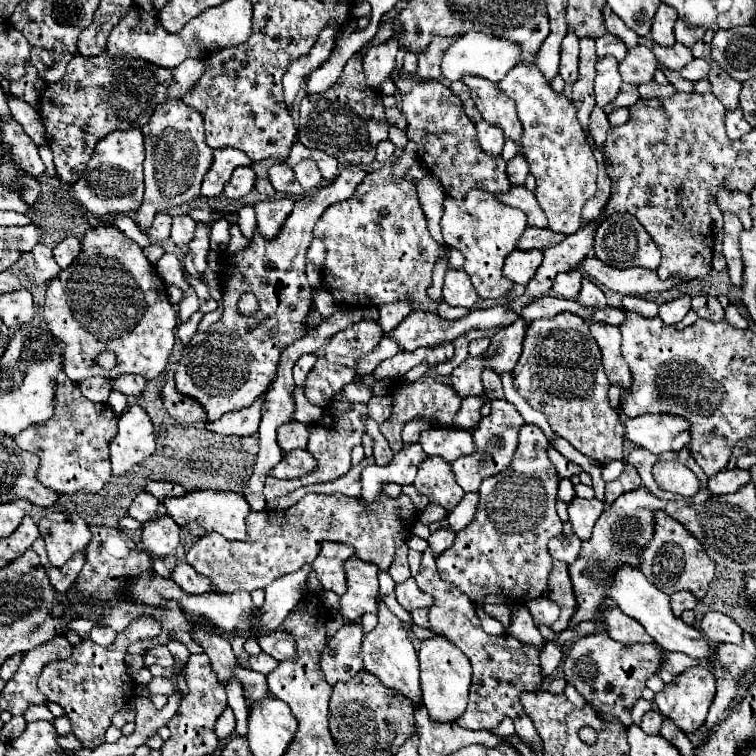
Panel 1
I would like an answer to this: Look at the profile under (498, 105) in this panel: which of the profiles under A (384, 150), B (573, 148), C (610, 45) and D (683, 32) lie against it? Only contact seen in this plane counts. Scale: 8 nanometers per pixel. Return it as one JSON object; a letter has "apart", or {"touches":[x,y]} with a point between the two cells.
{"A":"apart","B":{"touches":[516,112]},"C":"apart","D":"apart"}

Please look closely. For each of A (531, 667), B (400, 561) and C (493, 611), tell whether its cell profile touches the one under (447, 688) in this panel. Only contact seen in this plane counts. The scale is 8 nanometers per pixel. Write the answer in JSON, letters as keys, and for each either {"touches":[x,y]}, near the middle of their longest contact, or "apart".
{"A":{"touches":[470,664]},"B":"apart","C":"apart"}

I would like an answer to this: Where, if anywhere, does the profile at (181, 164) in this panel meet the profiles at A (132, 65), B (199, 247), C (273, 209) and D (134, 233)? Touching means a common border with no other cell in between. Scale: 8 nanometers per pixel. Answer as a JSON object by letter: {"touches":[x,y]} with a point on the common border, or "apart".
{"A":{"touches":[158,105]},"B":"apart","C":"apart","D":{"touches":[139,225]}}

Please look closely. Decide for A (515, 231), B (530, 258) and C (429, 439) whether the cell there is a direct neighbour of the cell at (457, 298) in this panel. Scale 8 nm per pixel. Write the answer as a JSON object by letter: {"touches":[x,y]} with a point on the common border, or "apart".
{"A":{"touches":[471,281]},"B":"apart","C":"apart"}

